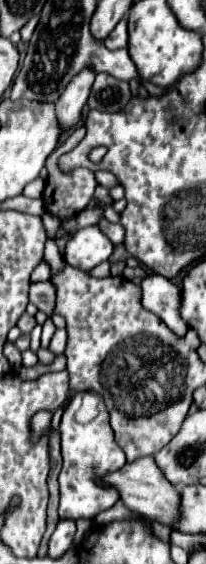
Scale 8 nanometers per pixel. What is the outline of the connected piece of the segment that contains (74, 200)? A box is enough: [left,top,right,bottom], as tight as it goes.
[43,126,97,220]

